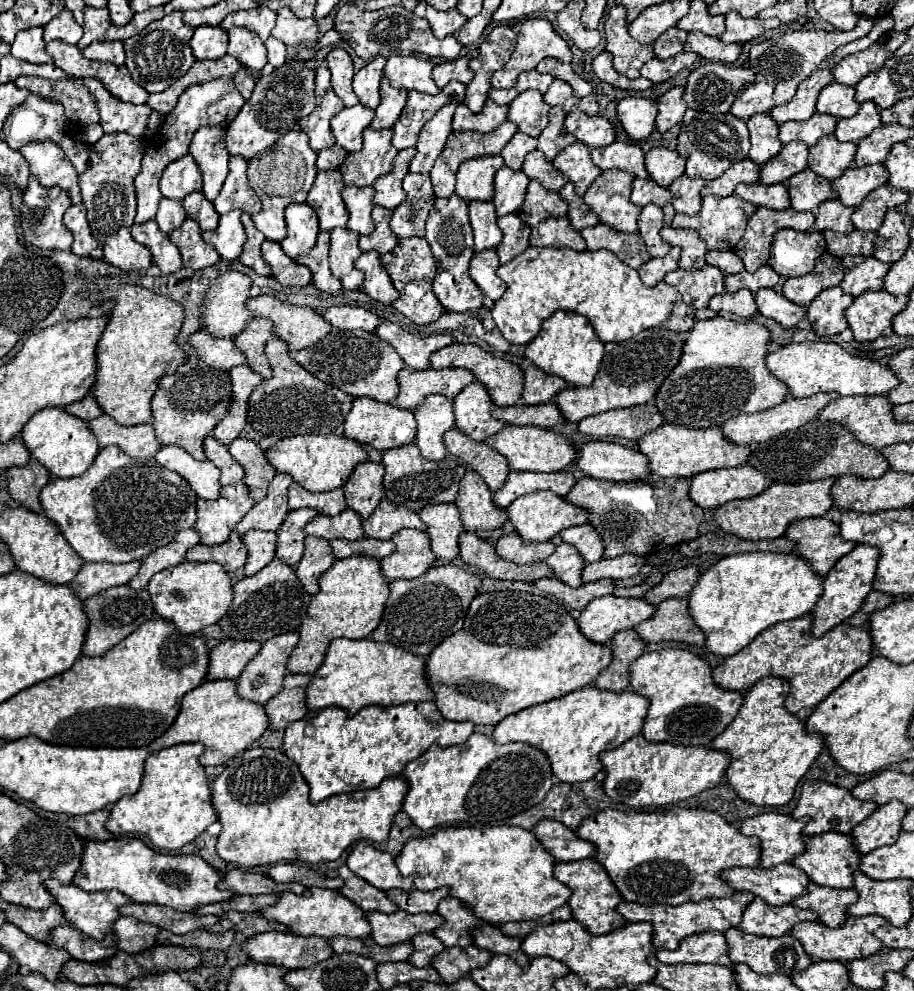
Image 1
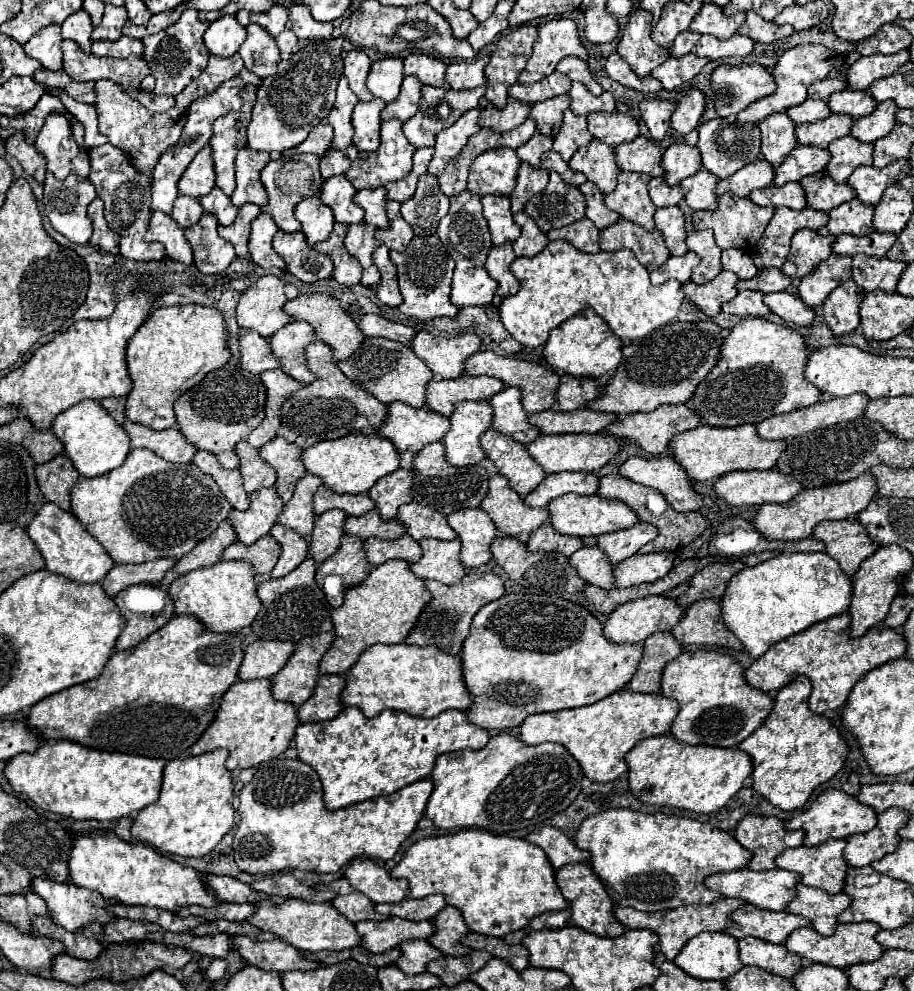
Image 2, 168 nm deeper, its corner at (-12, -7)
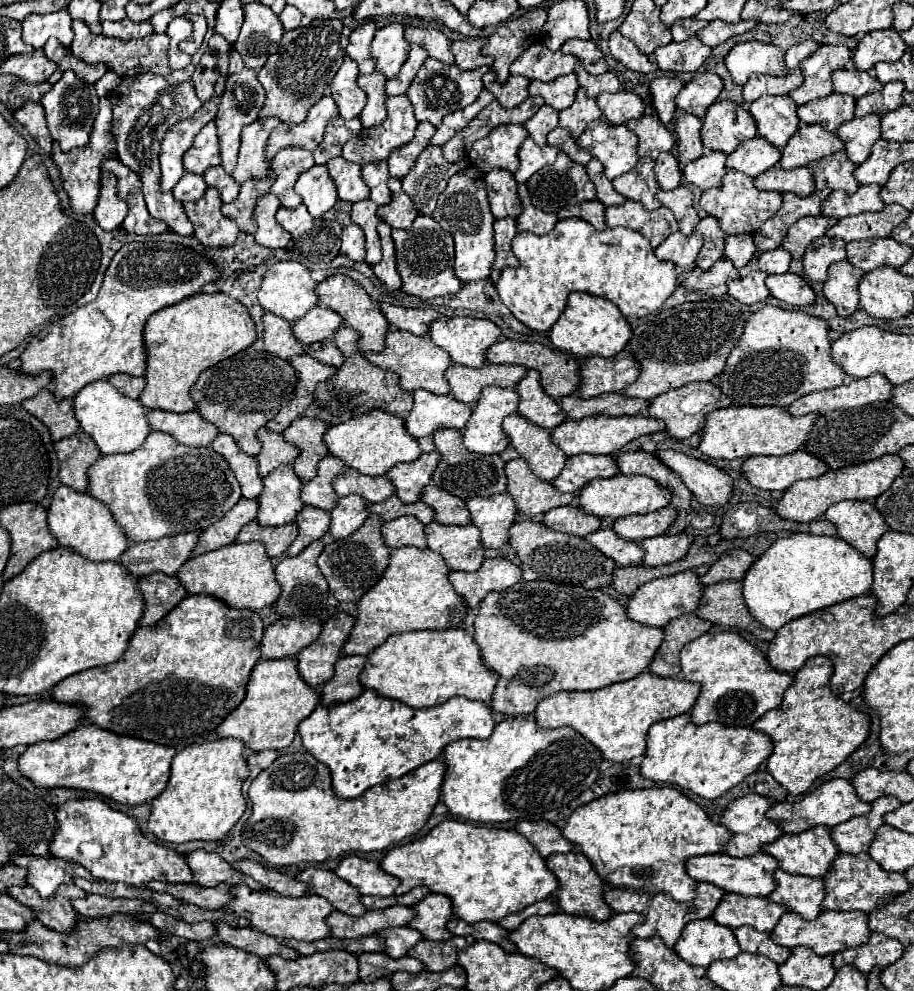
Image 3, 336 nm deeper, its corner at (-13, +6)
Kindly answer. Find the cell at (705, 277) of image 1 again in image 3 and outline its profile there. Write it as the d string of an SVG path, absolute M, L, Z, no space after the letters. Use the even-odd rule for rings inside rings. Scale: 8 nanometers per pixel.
M723 257L709 271L701 271L699 267L693 267L689 271L679 273L677 283L691 291L701 291L709 297L721 297L727 293L729 279L739 279L739 271L733 267L729 259Z

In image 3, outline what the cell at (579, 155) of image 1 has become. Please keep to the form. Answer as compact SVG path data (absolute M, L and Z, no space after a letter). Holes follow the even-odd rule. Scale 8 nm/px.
M605 119L591 121L577 143L605 165L605 175L613 181L629 173L637 161L637 135L625 125L609 125Z

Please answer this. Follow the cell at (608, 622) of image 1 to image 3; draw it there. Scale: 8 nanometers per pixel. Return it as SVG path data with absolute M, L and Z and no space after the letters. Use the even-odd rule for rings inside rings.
M683 571L671 577L661 577L661 579L653 579L649 583L645 583L641 589L637 589L629 603L627 603L627 615L643 625L649 627L665 627L669 621L685 615L685 613L693 613L699 607L703 595L703 587L699 583L699 575L693 571Z

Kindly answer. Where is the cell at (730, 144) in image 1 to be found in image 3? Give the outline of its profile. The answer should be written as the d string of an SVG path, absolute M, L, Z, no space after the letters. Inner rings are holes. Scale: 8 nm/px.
M729 99L715 101L703 117L701 139L711 151L731 155L739 143L753 137L757 137L757 125L751 113Z

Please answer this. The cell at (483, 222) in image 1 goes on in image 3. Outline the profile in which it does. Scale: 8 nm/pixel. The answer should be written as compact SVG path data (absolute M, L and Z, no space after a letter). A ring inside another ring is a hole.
M493 169L485 175L487 197L491 203L491 213L495 219L503 217L519 217L523 205L517 197L517 181L505 169Z

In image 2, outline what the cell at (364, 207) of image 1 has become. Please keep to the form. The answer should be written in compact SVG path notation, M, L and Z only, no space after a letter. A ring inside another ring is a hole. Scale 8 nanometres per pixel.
M374 188L374 190L358 190L356 196L354 196L354 202L364 208L366 212L366 218L364 222L376 226L378 230L384 230L388 228L390 220L384 212L384 206L386 206L386 188Z

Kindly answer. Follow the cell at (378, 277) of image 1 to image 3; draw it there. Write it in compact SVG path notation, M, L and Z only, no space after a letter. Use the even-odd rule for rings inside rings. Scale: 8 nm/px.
M381 221L377 231L381 237L383 259L373 267L373 271L389 289L401 289L401 277L399 277L397 267L395 267L395 245L391 239L391 227L385 221Z

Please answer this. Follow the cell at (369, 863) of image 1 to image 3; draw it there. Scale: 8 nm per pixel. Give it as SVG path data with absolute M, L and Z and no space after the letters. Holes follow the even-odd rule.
M347 855L335 869L335 875L359 889L361 895L377 895L377 897L389 897L393 895L397 883L397 877L387 875L379 869L375 861L361 859L357 855Z

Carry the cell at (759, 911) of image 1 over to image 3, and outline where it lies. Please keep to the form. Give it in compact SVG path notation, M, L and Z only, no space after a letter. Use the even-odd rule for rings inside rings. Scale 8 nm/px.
M725 893L713 911L713 921L725 925L729 929L737 929L741 925L755 927L757 931L771 931L781 915L787 909L779 903L773 903L763 897L745 897L739 893Z

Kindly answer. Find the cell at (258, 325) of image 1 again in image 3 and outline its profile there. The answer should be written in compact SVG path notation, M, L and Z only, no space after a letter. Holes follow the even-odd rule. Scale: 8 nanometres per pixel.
M317 305L293 325L293 333L303 343L307 355L319 359L325 365L341 367L345 357L333 341L333 333L337 333L341 323L343 317L337 311Z

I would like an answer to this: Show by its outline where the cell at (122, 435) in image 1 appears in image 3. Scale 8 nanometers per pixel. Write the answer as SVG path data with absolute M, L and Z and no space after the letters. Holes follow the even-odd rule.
M147 411L147 419L153 429L171 433L179 443L193 447L209 447L219 435L219 429L205 421L197 411L171 413L171 411Z

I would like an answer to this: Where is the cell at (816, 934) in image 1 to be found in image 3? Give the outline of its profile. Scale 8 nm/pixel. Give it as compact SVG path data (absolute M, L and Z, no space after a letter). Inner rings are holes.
M787 911L779 923L775 925L775 929L771 931L771 939L783 947L809 947L813 949L817 955L833 955L845 947L859 947L867 941L869 937L869 927L867 927L867 915L863 911L821 911L817 919L813 921L805 921L803 917L799 917L797 913Z

